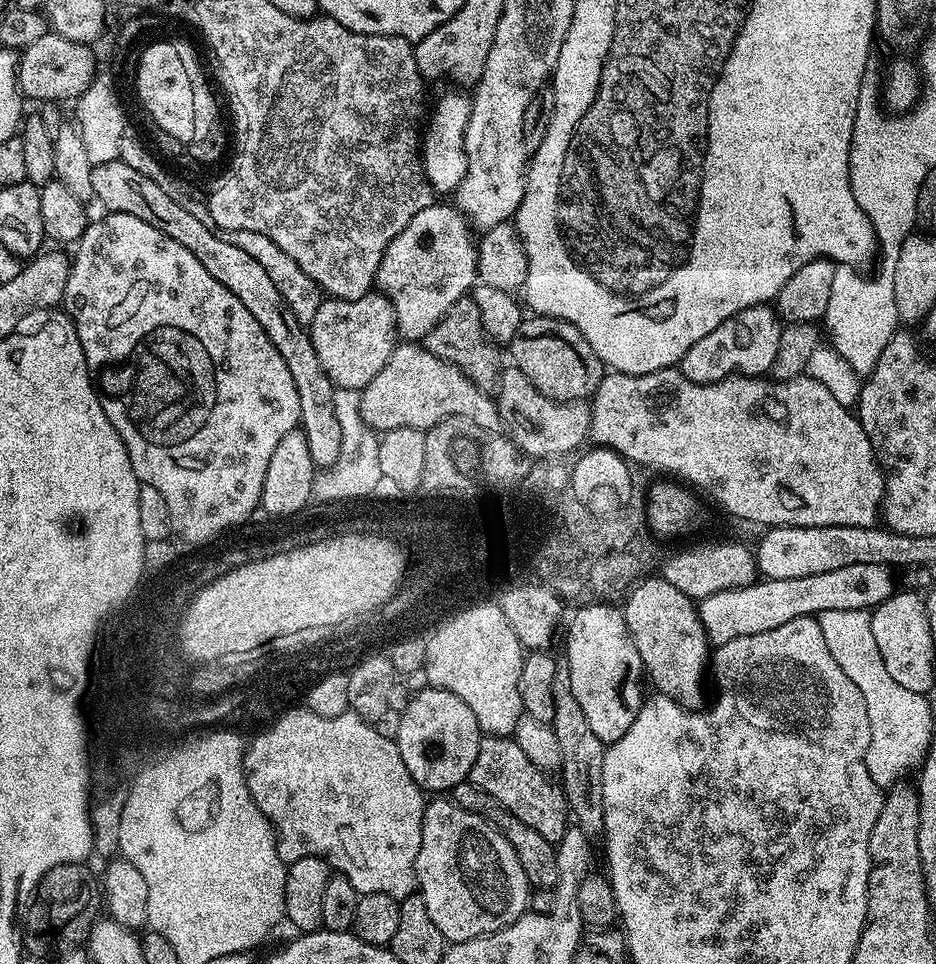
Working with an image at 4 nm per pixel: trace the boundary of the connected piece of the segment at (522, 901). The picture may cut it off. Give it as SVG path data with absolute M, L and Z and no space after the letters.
M432 798L425 803L416 882L418 895L426 902L426 914L442 930L445 941L454 944L502 930L524 914L530 904L528 875L522 870L522 862L518 862L518 854L514 854L514 846L510 846L495 824L458 806L451 798Z

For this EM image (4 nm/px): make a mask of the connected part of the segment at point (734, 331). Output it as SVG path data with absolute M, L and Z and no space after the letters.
M756 304L753 308L742 310L726 318L726 322L718 326L718 330L710 330L706 338L694 342L694 346L686 350L678 365L680 373L695 384L713 384L727 376L763 377L771 373L775 355L778 353L781 329L782 321L777 316L775 307Z

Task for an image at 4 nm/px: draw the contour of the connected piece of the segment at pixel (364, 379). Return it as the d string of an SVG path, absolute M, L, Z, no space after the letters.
M379 294L353 300L321 299L310 325L310 335L318 362L336 388L362 390L386 366L398 343L396 311L391 302Z

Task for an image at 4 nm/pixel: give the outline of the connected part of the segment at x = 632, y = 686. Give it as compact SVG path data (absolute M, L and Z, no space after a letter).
M615 603L579 607L571 616L566 624L570 690L574 690L574 698L578 698L585 712L590 730L594 730L596 737L607 746L622 738L622 734L630 730L634 718L638 718L642 703L640 676L642 680L645 675L644 663L638 654L638 646L634 646L623 611Z

